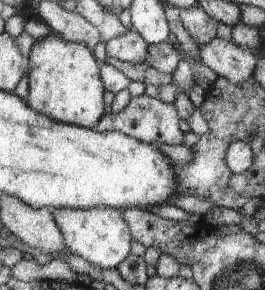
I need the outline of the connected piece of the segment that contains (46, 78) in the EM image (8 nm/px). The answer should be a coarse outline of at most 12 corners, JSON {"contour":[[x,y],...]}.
{"contour":[[33,43],[27,103],[94,129],[105,87],[93,50]]}

